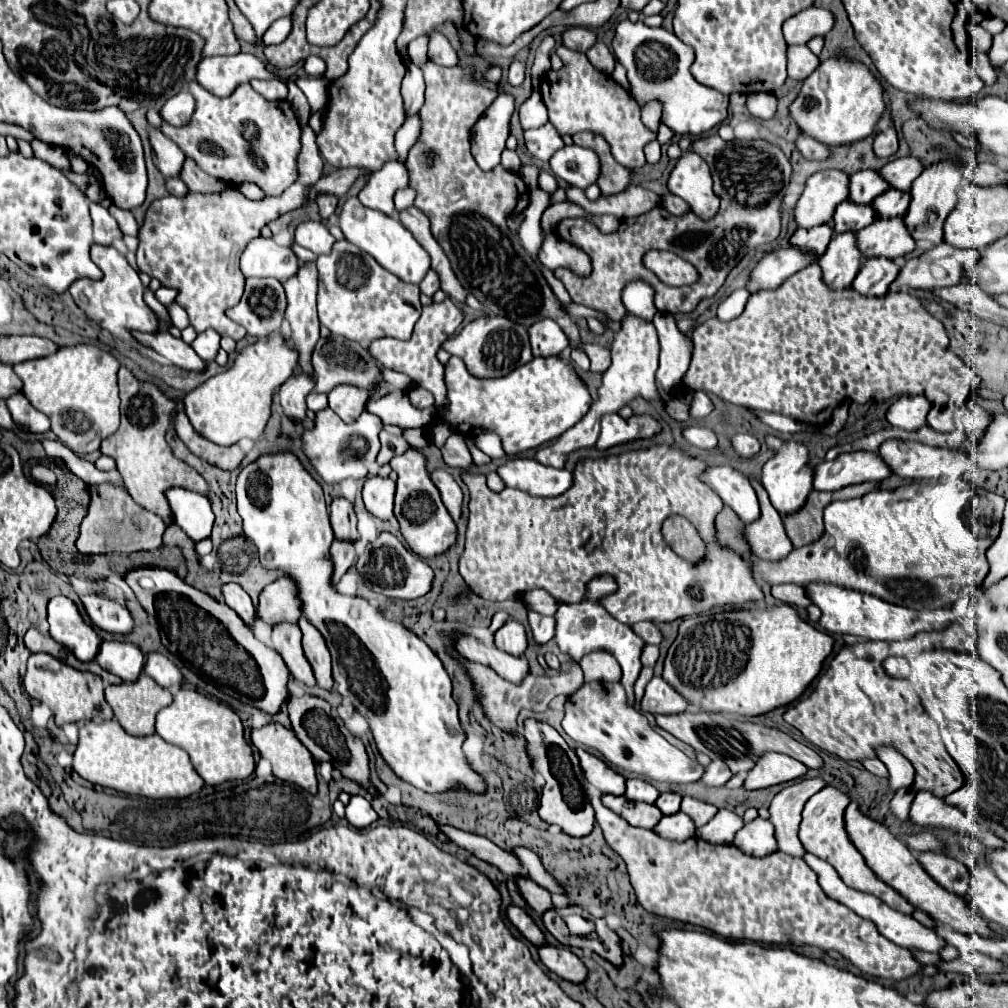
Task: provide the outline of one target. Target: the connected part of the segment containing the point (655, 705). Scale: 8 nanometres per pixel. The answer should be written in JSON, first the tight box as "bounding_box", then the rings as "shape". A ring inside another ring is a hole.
{"bounding_box":[642,677,688,715],"shape":[[[654,677],[648,687],[646,687],[646,695],[642,699],[642,711],[650,711],[652,715],[656,713],[684,713],[688,709],[688,701],[684,701],[684,697],[680,697],[680,693],[676,693],[676,689],[672,689],[672,685],[668,685],[662,677]]]}

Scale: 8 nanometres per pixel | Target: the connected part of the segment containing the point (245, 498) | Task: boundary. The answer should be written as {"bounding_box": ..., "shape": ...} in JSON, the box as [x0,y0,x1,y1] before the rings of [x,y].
{"bounding_box":[236,453,484,793],"shape":[[[278,453],[278,455],[264,455],[260,459],[256,459],[254,463],[246,465],[240,475],[238,475],[238,483],[236,483],[236,495],[238,495],[238,513],[242,517],[242,527],[244,527],[244,533],[246,537],[250,537],[254,541],[254,545],[258,547],[258,555],[260,555],[260,563],[262,567],[266,569],[278,569],[280,573],[288,575],[290,579],[294,579],[296,587],[298,587],[298,599],[302,601],[302,615],[306,615],[306,619],[322,633],[324,641],[326,641],[326,647],[328,649],[336,649],[336,657],[334,657],[334,665],[336,661],[344,667],[346,671],[346,681],[348,681],[348,689],[354,693],[356,701],[354,707],[358,709],[358,713],[362,713],[374,733],[374,741],[378,745],[378,751],[382,753],[382,757],[386,759],[386,763],[392,767],[392,771],[404,779],[406,783],[418,787],[418,789],[434,789],[434,793],[438,791],[448,791],[448,789],[460,789],[460,787],[466,787],[468,791],[474,791],[474,793],[484,793],[484,781],[482,777],[468,765],[464,753],[462,753],[462,743],[466,739],[462,727],[460,727],[460,719],[458,719],[458,705],[456,701],[452,699],[452,683],[450,683],[450,677],[448,673],[444,671],[442,667],[442,661],[436,657],[436,653],[416,635],[412,633],[410,629],[406,629],[402,623],[398,621],[390,621],[386,619],[378,609],[374,609],[366,599],[362,597],[354,597],[354,595],[340,595],[334,585],[332,585],[332,573],[334,573],[334,565],[332,565],[332,559],[330,559],[330,545],[334,541],[334,531],[332,531],[332,525],[330,525],[330,517],[328,517],[328,509],[326,509],[326,501],[324,501],[324,495],[322,495],[322,487],[310,477],[310,473],[302,467],[302,463],[292,455],[292,453]]]}

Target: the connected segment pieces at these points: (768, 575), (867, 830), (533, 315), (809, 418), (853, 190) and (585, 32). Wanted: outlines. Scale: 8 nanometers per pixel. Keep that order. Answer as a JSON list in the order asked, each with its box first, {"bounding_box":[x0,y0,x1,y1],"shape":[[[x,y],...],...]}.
[{"bounding_box":[750,481,998,609],"shape":[[[962,481],[948,483],[910,483],[894,491],[872,491],[864,497],[830,503],[824,511],[826,531],[818,541],[794,549],[782,561],[762,561],[750,557],[756,577],[770,585],[778,583],[828,583],[862,593],[876,595],[884,601],[910,607],[910,609],[940,609],[960,599],[960,589],[966,585],[982,585],[988,575],[986,549],[998,537],[998,529],[988,529],[988,537],[978,537],[962,519],[962,511],[972,497],[972,485]]]},{"bounding_box":[846,801,994,937],"shape":[[[854,801],[846,809],[846,829],[848,829],[848,835],[850,835],[852,843],[864,855],[870,869],[884,883],[888,883],[898,893],[908,897],[908,901],[914,907],[926,911],[932,919],[936,919],[944,925],[950,925],[956,931],[962,931],[962,933],[972,933],[974,931],[982,937],[994,937],[994,933],[988,929],[988,925],[970,909],[966,899],[962,899],[958,895],[952,895],[946,889],[942,889],[940,885],[936,885],[936,881],[932,881],[932,877],[924,871],[924,867],[918,863],[918,859],[912,855],[912,851],[900,839],[896,839],[884,825],[880,825],[880,823],[868,819],[866,815],[862,815]]]},{"bounding_box":[406,59,610,373],"shape":[[[430,59],[420,67],[424,71],[424,81],[426,81],[426,101],[420,109],[422,117],[422,135],[418,143],[410,149],[406,167],[410,173],[410,187],[418,191],[418,197],[414,205],[422,209],[430,223],[432,223],[432,235],[448,255],[452,269],[460,283],[464,285],[466,291],[470,291],[486,309],[490,309],[494,315],[504,315],[512,319],[514,323],[520,325],[534,325],[540,319],[554,319],[564,333],[570,339],[572,347],[580,347],[588,353],[592,361],[592,371],[604,373],[610,365],[610,349],[608,347],[588,347],[580,343],[576,323],[568,313],[564,313],[560,301],[552,293],[550,285],[546,283],[544,275],[540,273],[538,265],[532,261],[532,257],[524,251],[520,241],[512,235],[512,231],[506,225],[506,219],[512,213],[522,213],[528,203],[530,203],[530,193],[526,183],[518,173],[512,173],[508,169],[492,169],[492,171],[482,171],[472,153],[470,153],[470,127],[480,119],[480,115],[490,107],[490,103],[500,95],[502,89],[490,89],[482,79],[474,80],[474,71],[471,66],[467,67],[442,67],[432,63]]]},{"bounding_box":[682,265,968,425],"shape":[[[810,265],[806,269],[802,269],[800,273],[794,273],[792,277],[788,277],[778,289],[772,291],[758,291],[752,293],[752,297],[748,299],[748,305],[744,309],[744,313],[732,321],[720,321],[720,319],[708,319],[702,325],[698,325],[692,333],[694,339],[694,355],[692,355],[692,363],[690,369],[686,371],[686,375],[682,377],[684,387],[690,391],[704,391],[704,393],[712,393],[716,397],[720,397],[726,403],[734,403],[746,409],[756,409],[756,411],[770,411],[770,413],[784,413],[786,417],[792,417],[796,421],[802,423],[810,423],[810,425],[826,425],[832,417],[832,411],[846,399],[850,397],[856,403],[866,403],[870,399],[882,401],[882,399],[890,399],[894,395],[926,395],[934,405],[946,405],[946,407],[958,407],[958,403],[966,397],[968,387],[964,383],[964,369],[968,369],[948,347],[948,335],[946,329],[940,321],[936,321],[936,317],[932,317],[922,303],[912,297],[906,291],[900,293],[886,293],[884,297],[860,297],[860,293],[856,293],[852,287],[846,289],[830,289],[824,281],[822,281],[822,269],[820,265]]]},{"bounding_box":[850,169,888,203],"shape":[[[874,169],[858,171],[850,177],[850,201],[854,203],[872,203],[880,193],[888,189],[888,181],[884,181]]]},{"bounding_box":[562,27,596,53],"shape":[[[568,27],[562,33],[562,41],[564,41],[564,47],[586,53],[586,49],[596,43],[596,35],[584,27]]]}]

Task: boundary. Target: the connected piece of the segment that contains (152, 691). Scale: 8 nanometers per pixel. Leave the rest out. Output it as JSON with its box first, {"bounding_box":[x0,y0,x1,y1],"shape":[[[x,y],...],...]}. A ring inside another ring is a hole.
{"bounding_box":[106,673,172,735],"shape":[[[144,673],[132,683],[108,685],[106,697],[118,723],[130,735],[152,735],[156,713],[172,701],[172,693]]]}

